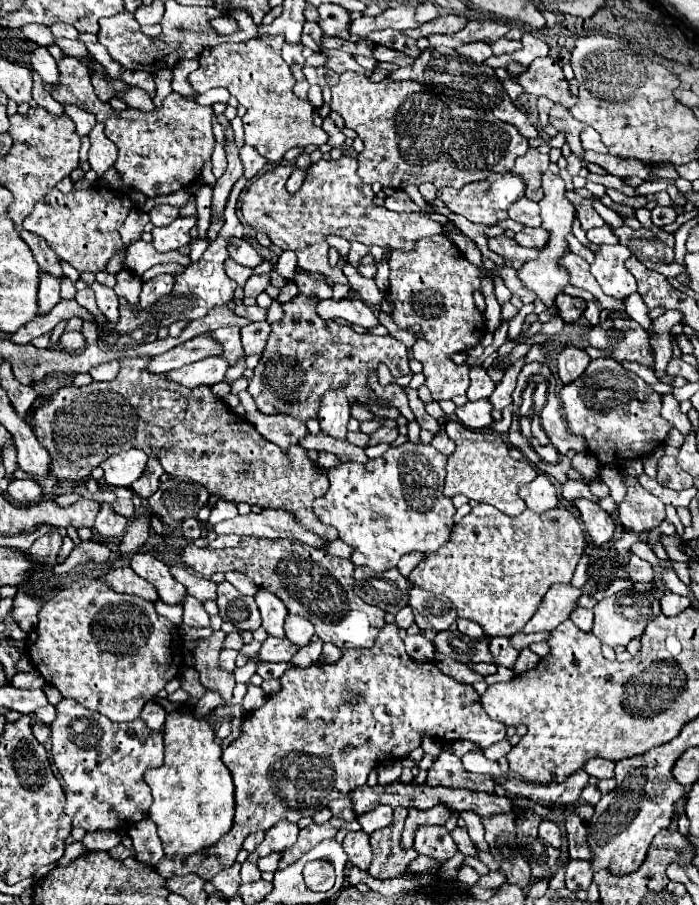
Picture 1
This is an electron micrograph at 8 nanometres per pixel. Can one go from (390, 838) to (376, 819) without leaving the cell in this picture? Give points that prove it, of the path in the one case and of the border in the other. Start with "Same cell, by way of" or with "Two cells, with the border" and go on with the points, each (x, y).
Two cells, with the border (370, 834), (374, 833), (374, 831), (386, 828), (388, 827), (388, 825), (392, 824), (393, 809)

